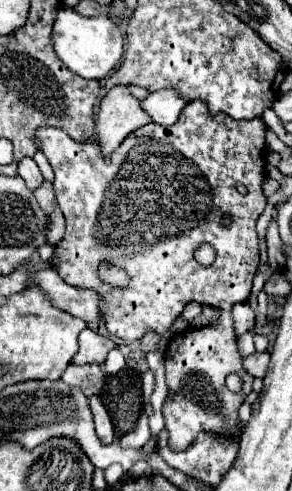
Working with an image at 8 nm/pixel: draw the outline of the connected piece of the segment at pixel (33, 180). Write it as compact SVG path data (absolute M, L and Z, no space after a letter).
M28 156L18 162L18 176L24 178L24 182L28 184L30 190L36 190L38 184L42 184L42 180L44 180L38 164L34 162L34 158L28 158Z

